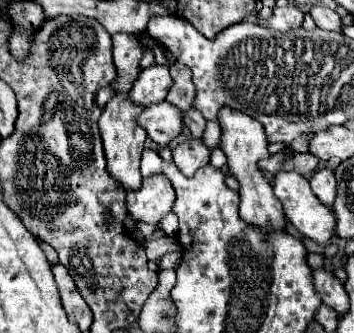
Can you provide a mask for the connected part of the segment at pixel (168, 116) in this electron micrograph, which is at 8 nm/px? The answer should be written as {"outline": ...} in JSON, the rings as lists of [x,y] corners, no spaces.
{"outline":[[[167,101],[151,103],[149,107],[145,107],[137,121],[147,129],[147,135],[161,147],[167,147],[183,129],[181,111]]]}

